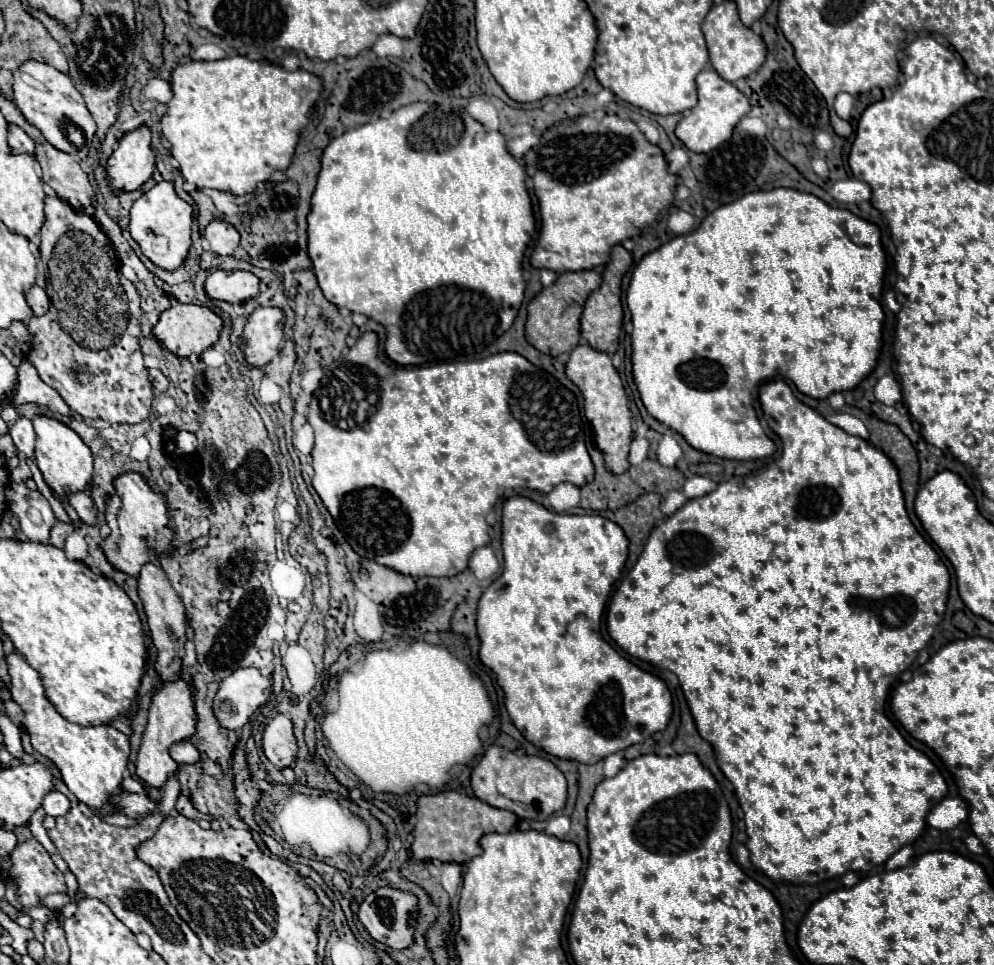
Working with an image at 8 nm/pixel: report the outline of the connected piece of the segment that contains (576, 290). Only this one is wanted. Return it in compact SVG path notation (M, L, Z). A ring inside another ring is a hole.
M583 269L583 271L569 271L569 273L561 273L557 277L557 281L543 289L527 307L527 339L529 343L553 357L559 357L563 353L569 353L581 339L581 313L583 313L583 305L589 297L591 291L595 291L601 285L603 275L597 273L595 269Z

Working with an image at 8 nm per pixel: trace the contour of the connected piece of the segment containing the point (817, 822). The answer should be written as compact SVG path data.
M781 379L765 383L759 389L759 401L765 421L781 437L781 457L767 469L758 469L745 477L733 477L721 483L715 491L689 499L677 513L667 517L665 523L655 527L639 561L611 597L607 629L617 645L629 655L649 661L661 669L669 669L679 677L697 731L713 745L719 767L733 783L739 797L745 813L749 835L747 849L751 851L753 865L771 879L819 883L849 871L865 875L883 865L893 853L922 835L929 809L947 795L947 783L939 767L925 753L905 741L887 717L885 703L899 675L917 659L919 651L931 639L937 623L943 619L951 577L937 551L911 523L897 467L889 457L885 457L885 453L881 453L881 449L823 419L815 409L801 403L793 395L793 389Z

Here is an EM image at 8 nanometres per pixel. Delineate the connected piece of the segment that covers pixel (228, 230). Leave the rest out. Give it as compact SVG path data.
M215 219L215 221L211 221L207 225L205 237L211 243L211 251L213 253L217 253L217 255L231 255L237 249L241 235L237 233L237 229L231 223Z

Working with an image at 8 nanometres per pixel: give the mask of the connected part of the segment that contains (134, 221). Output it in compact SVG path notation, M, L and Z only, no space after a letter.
M159 181L153 189L145 191L131 209L131 235L141 251L163 269L177 269L191 247L193 207L175 193L173 181Z

